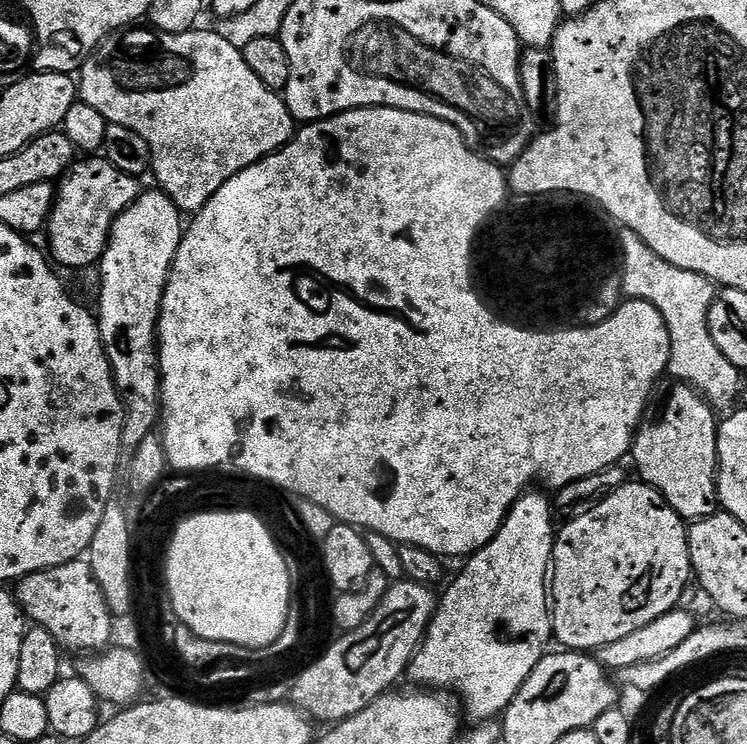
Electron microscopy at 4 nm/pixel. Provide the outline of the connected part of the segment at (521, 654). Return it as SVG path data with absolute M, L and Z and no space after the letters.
M529 490L516 501L508 516L502 522L498 534L485 548L472 553L467 557L464 569L456 576L456 581L445 590L444 596L439 597L436 612L432 616L432 621L428 623L428 629L424 631L424 638L420 642L420 647L416 650L416 655L412 657L411 664L408 665L406 673L407 679L412 679L413 685L424 690L444 690L440 688L453 688L460 695L460 700L464 703L464 712L472 719L472 722L492 722L504 713L510 706L510 702L518 694L518 690L530 678L534 666L549 651L548 640L553 639L552 635L552 614L550 611L550 569L552 567L552 546L554 543L554 527L552 528L552 508L548 505L548 500L537 490Z

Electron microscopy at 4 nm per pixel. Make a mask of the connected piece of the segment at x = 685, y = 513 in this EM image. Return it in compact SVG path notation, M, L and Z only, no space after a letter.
M669 379L652 389L648 407L636 430L636 439L632 441L630 460L640 471L639 479L658 489L665 502L686 522L705 520L718 510L717 427L718 416L711 403L689 384Z

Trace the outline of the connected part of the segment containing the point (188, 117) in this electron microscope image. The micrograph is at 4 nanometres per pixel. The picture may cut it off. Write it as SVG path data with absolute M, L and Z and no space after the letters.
M132 31L105 40L80 65L79 99L102 114L109 125L117 124L142 138L148 148L150 176L156 179L155 187L164 192L181 213L198 213L234 174L258 163L263 156L280 151L292 139L292 115L283 99L271 92L252 73L250 66L246 66L243 51L226 42L219 31Z

